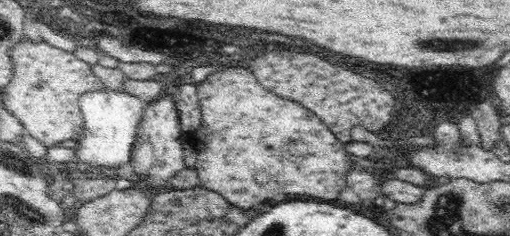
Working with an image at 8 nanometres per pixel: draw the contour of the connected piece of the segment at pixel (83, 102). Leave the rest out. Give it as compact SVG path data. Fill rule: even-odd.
M107 89L82 94L77 111L84 118L84 135L79 139L74 152L82 164L95 167L118 167L125 165L131 156L133 138L137 134L137 126L141 122L147 102L129 94Z

